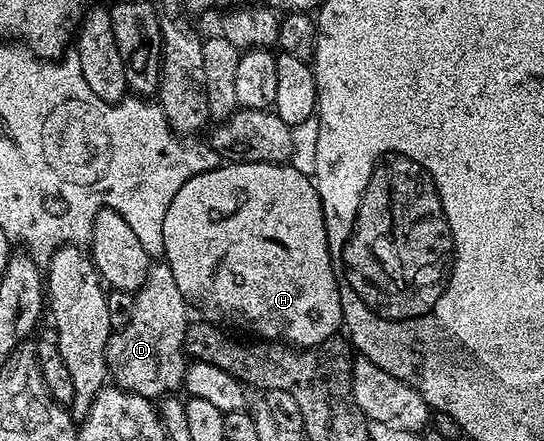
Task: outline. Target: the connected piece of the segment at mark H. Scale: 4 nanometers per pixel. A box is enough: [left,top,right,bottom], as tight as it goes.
[162,163,344,349]

